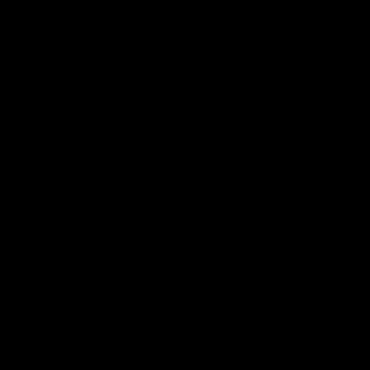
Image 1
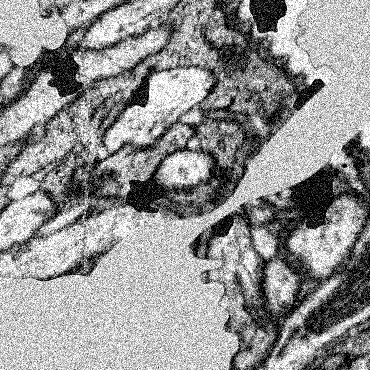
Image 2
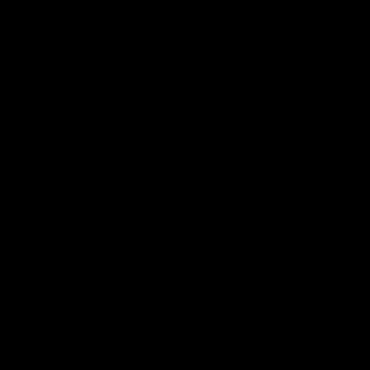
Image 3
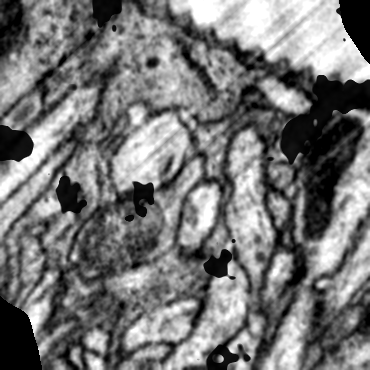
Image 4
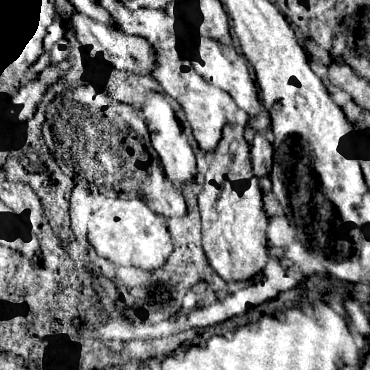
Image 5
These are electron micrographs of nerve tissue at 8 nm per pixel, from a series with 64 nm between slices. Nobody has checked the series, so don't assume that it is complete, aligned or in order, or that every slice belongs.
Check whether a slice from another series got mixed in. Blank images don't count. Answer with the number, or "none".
none

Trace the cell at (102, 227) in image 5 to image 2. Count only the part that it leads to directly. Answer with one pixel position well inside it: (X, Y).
(167, 95)

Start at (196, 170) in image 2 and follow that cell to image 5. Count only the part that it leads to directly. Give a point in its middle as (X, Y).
(178, 160)

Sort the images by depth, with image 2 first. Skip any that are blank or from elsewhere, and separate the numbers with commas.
2, 4, 5

